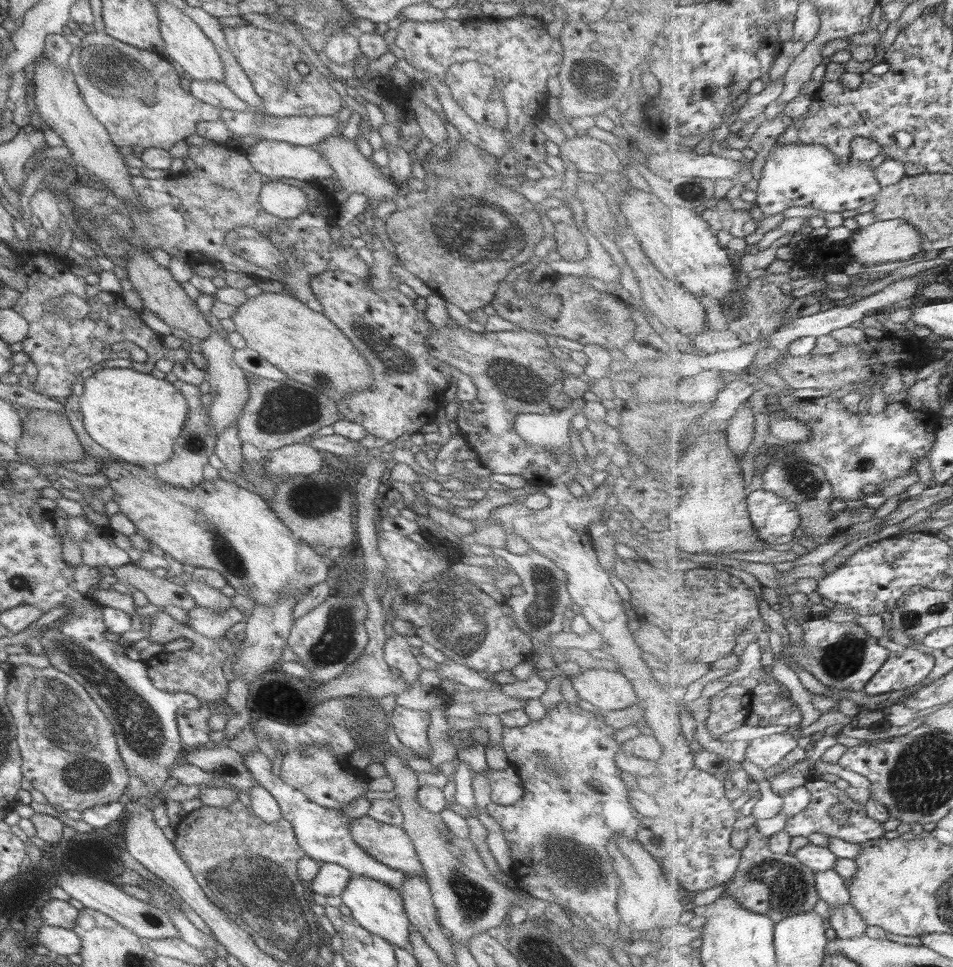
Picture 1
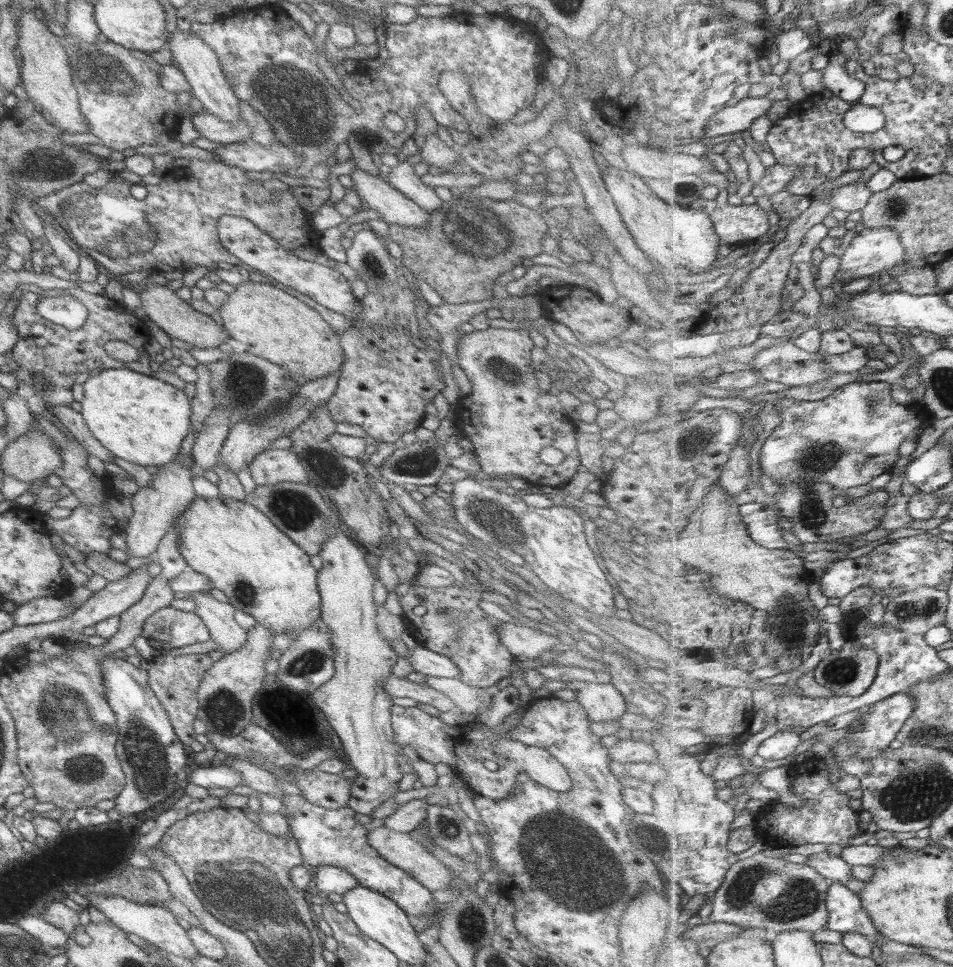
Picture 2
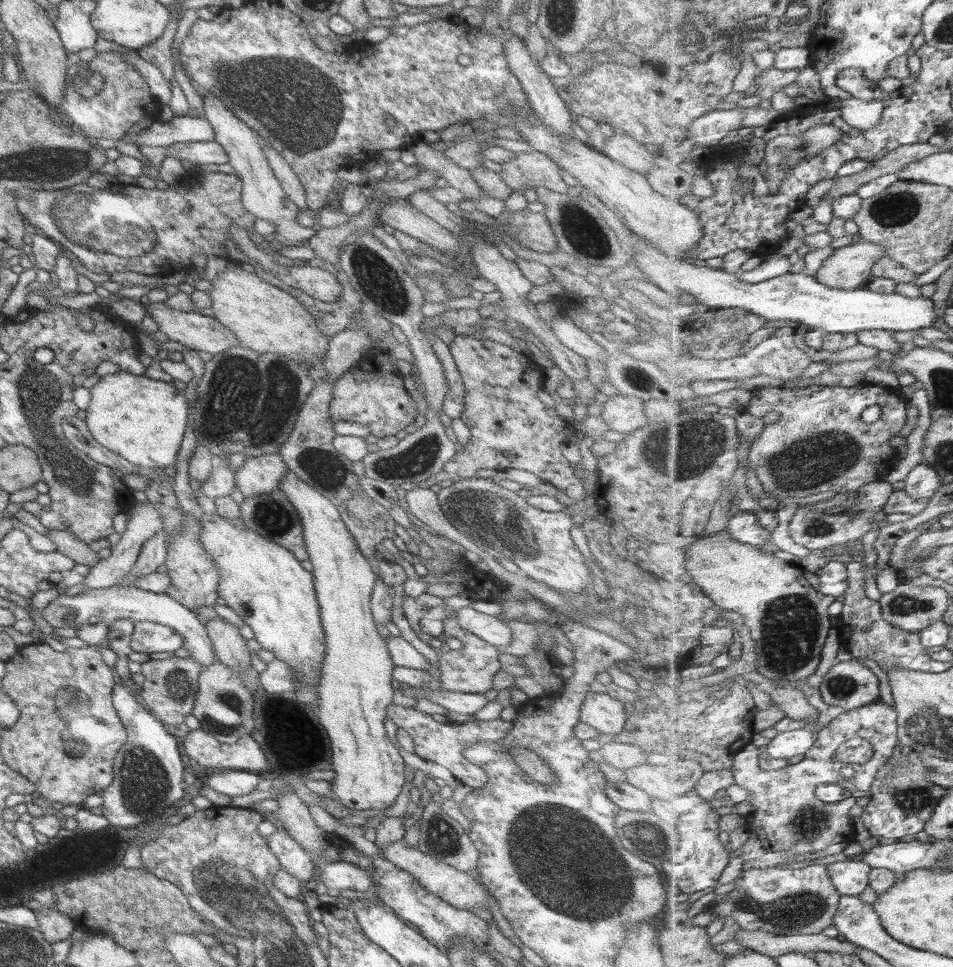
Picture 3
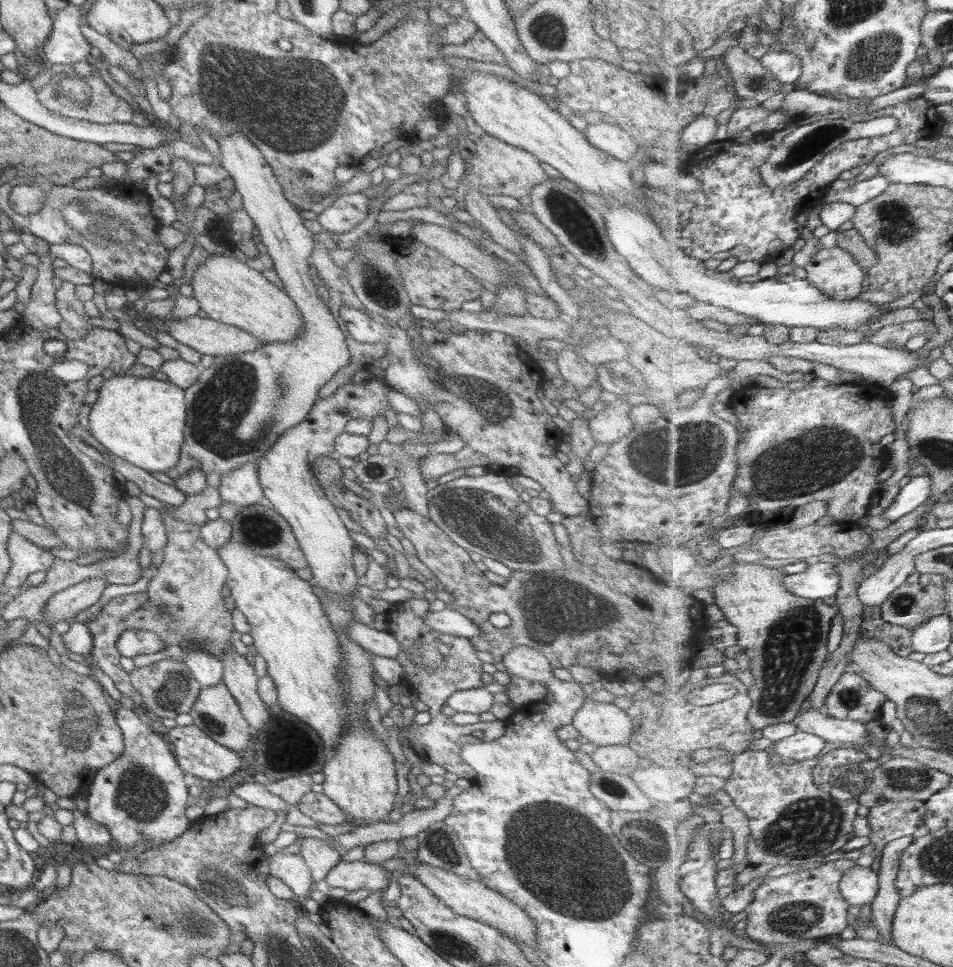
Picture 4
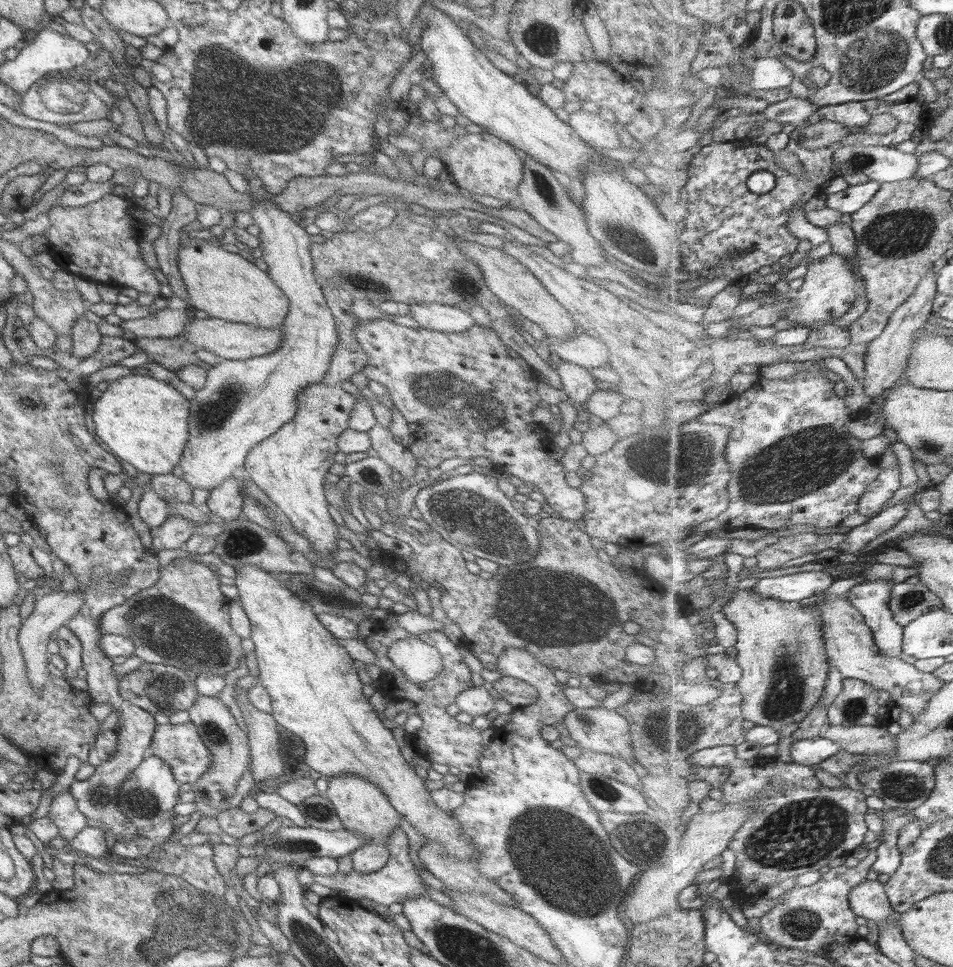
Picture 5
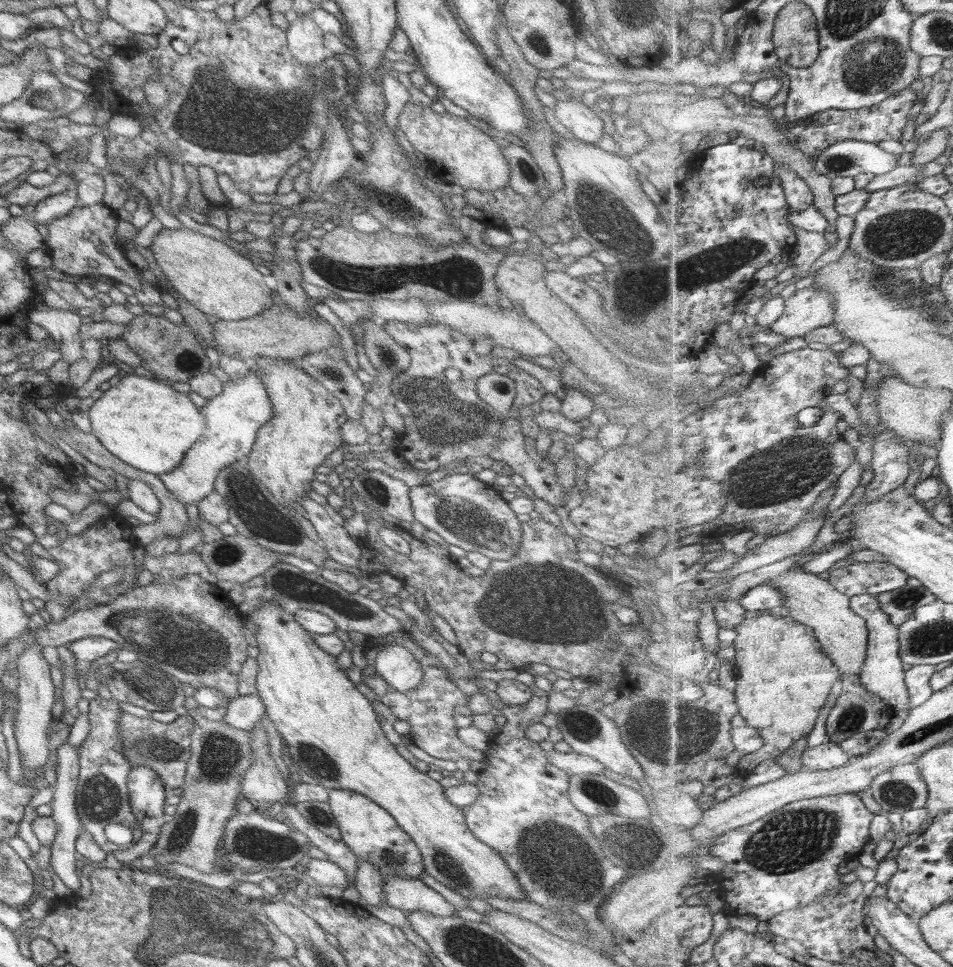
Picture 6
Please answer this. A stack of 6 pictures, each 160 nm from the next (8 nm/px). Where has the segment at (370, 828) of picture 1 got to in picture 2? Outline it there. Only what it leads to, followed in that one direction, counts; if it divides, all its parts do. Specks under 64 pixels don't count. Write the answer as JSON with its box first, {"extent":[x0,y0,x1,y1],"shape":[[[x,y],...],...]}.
{"extent":[367,825,451,891],"shape":[[[383,825],[377,828],[367,830],[367,844],[383,859],[385,862],[392,864],[395,868],[407,873],[411,878],[415,879],[421,886],[428,891],[443,890],[449,888],[451,871],[447,869],[436,857],[431,855],[430,851],[423,847],[421,843],[409,837],[409,833],[400,833],[389,830]]]}

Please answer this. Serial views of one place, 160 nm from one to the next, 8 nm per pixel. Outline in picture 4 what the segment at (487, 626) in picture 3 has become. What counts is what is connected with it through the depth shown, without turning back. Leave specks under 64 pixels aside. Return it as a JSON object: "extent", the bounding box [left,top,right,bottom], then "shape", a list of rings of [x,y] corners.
{"extent":[421,608,482,639],"shape":[[[449,608],[427,612],[421,617],[421,622],[431,630],[466,639],[482,634],[482,630],[472,620]]]}

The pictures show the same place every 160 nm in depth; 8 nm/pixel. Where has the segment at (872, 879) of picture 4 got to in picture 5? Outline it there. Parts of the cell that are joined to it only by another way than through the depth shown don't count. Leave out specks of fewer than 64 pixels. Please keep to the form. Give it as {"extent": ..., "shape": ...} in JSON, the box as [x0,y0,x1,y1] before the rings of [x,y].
{"extent":[849,879,901,928],"shape":[[[865,879],[856,886],[849,895],[849,902],[855,914],[872,920],[878,927],[893,922],[901,928],[901,913],[894,910],[885,885],[877,879]]]}

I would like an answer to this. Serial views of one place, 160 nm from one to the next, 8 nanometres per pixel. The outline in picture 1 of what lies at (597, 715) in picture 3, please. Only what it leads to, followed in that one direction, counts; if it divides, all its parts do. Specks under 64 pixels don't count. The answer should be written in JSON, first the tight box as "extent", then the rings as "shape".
{"extent":[568,668,637,713],"shape":[[[583,668],[568,680],[579,700],[593,704],[602,713],[627,708],[637,701],[631,683],[617,670]]]}

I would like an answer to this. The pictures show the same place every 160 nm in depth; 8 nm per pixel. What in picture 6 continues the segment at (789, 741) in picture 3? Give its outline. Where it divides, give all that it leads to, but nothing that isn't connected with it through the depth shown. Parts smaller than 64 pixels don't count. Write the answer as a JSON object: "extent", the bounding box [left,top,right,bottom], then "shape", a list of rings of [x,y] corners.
{"extent":[802,741,850,770],"shape":[[[829,741],[829,744],[821,744],[815,748],[809,747],[802,756],[805,770],[831,770],[839,768],[850,761],[850,756],[845,749],[835,742]]]}

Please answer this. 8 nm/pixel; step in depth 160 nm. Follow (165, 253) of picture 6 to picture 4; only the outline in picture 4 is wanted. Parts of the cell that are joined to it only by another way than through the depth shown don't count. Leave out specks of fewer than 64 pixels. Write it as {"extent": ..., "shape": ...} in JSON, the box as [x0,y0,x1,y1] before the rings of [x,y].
{"extent":[189,253,302,344],"shape":[[[230,253],[208,255],[207,259],[202,263],[199,262],[193,271],[193,278],[189,284],[192,286],[192,297],[197,300],[201,312],[207,318],[244,330],[252,334],[262,344],[289,342],[302,334],[302,316],[287,293],[271,284],[263,277],[262,273],[248,268],[245,263],[241,264]]]}

